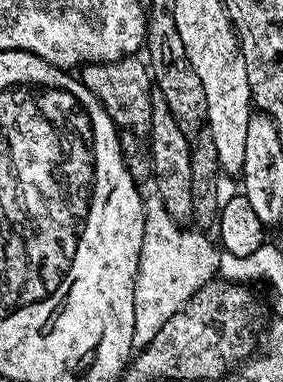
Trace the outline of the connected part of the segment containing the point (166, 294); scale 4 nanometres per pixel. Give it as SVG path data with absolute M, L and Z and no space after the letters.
M147 195L144 203L144 242L140 246L138 277L134 280L134 347L138 350L156 338L160 326L183 308L194 292L219 275L218 267L224 261L219 245L198 232L189 232L186 226L174 220L172 214L164 210L159 196Z

